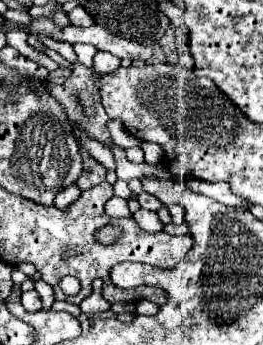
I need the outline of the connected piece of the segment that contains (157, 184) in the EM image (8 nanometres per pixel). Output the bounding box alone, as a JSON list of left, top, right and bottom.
[140,180,178,204]

